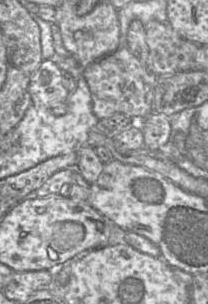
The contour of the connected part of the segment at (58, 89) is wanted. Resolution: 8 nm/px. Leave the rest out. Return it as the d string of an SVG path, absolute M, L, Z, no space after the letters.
M50 59L42 60L31 75L28 91L33 105L44 106L47 109L66 103L71 94L63 85L60 68Z

